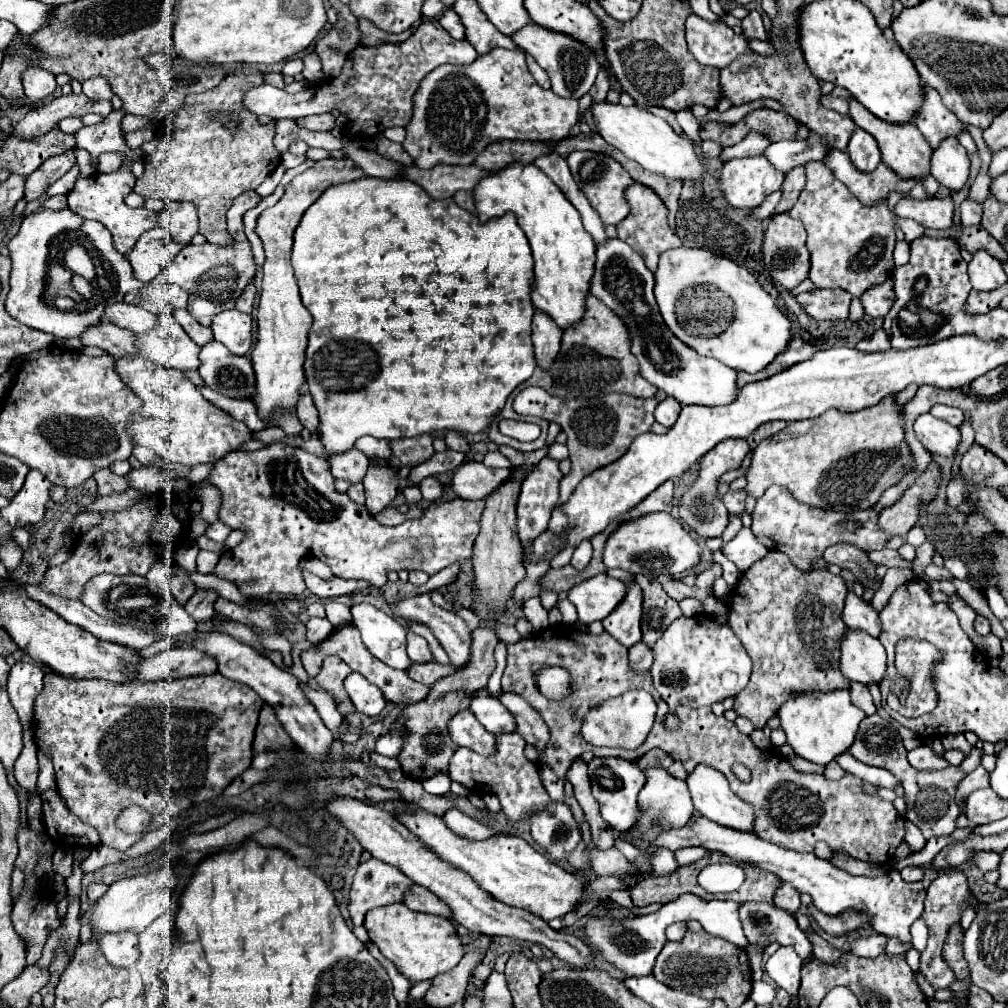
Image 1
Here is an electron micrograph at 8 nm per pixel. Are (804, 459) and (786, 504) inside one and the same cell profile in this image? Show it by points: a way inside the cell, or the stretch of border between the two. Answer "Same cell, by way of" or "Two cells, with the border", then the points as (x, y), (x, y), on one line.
Two cells, with the border (757, 499), (763, 496), (771, 486), (779, 485), (789, 490), (799, 502), (811, 504), (814, 507), (848, 513), (871, 508)

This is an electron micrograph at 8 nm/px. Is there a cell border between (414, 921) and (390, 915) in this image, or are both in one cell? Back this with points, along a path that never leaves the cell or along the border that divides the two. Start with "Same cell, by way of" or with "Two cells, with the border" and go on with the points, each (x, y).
Same cell, by way of (390, 916)

